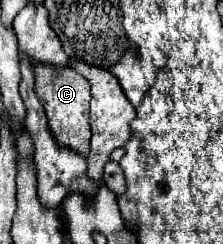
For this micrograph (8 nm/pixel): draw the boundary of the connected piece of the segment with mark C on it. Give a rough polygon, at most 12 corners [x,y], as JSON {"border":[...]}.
{"border":[[33,64],[49,130],[89,154],[91,86],[69,66]]}

